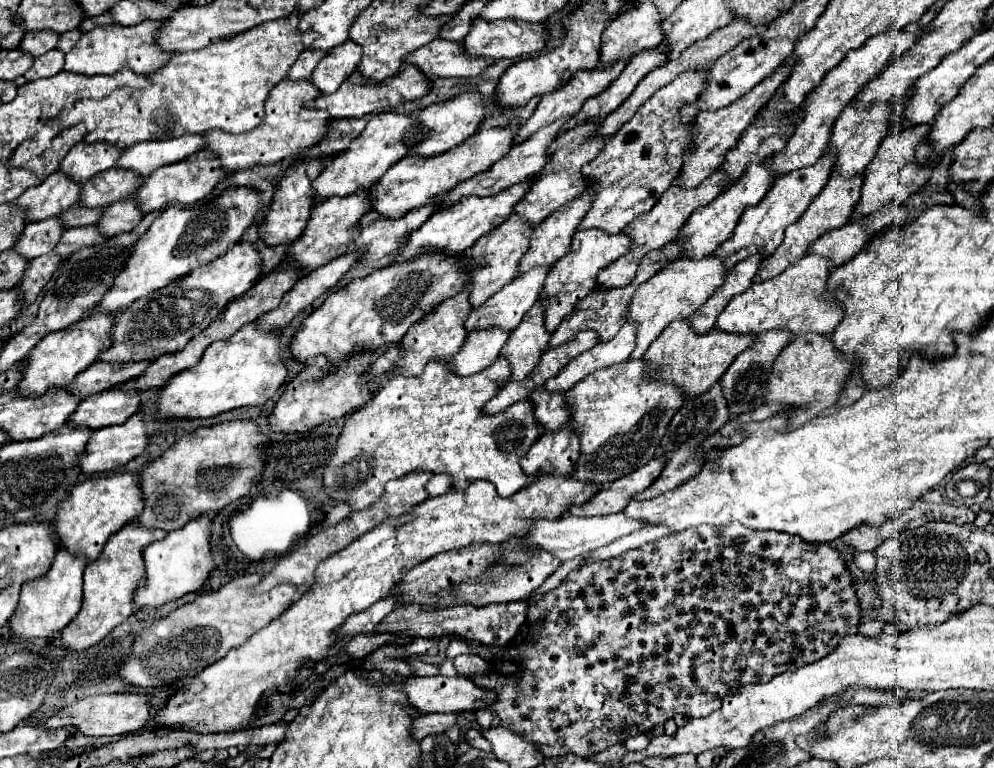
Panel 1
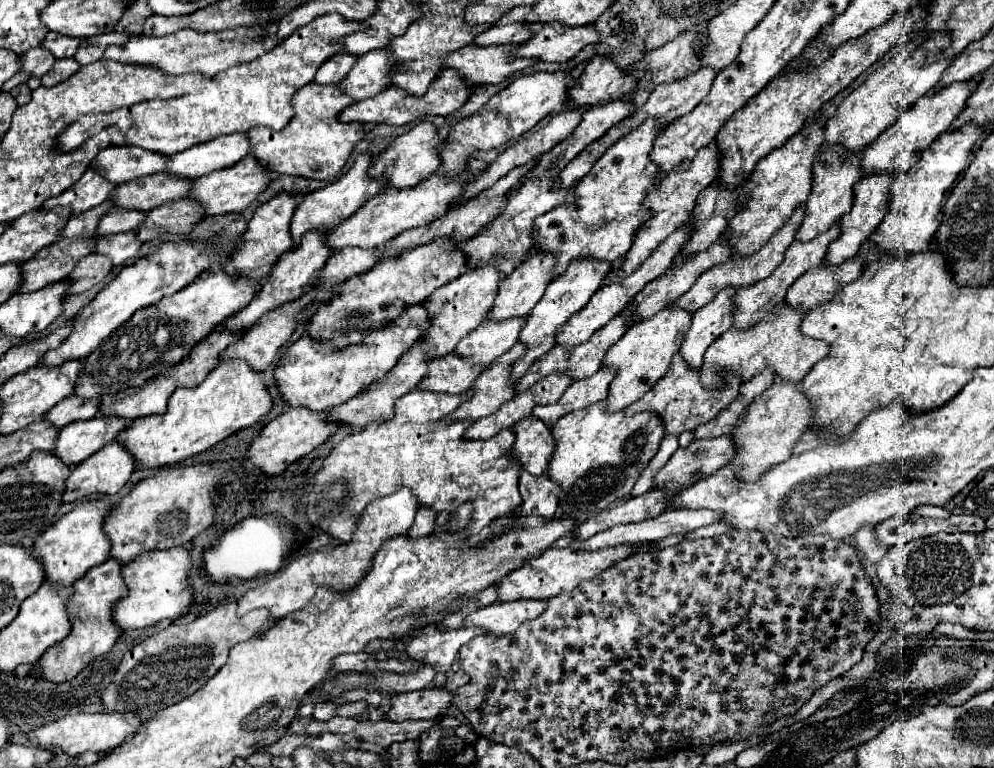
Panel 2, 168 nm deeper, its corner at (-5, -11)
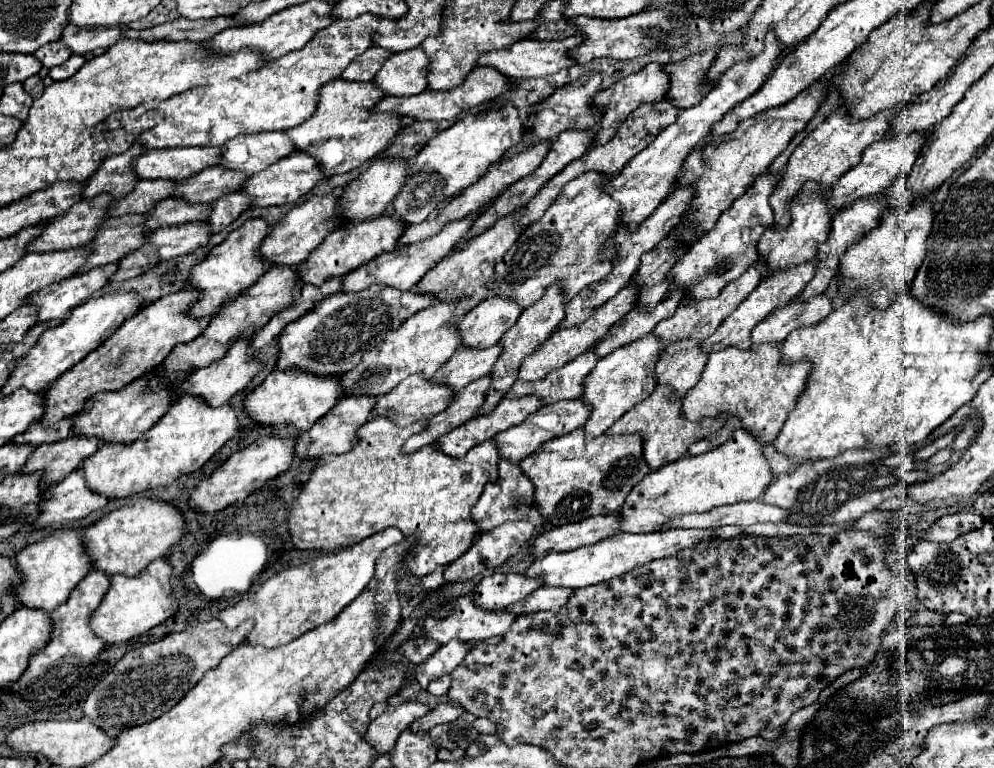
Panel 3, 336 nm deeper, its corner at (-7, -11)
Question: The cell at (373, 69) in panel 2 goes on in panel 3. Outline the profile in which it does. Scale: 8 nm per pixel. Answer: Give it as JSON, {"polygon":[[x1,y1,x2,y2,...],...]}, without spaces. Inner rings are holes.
{"polygon":[[421,48,393,54,375,76,375,84,385,92,425,92,427,90,429,56]]}

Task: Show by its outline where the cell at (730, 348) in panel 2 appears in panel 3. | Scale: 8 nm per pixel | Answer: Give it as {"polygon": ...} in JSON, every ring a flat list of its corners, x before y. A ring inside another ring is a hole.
{"polygon":[[763,344,757,350,745,352,737,348,723,348,709,356,699,382,689,394,685,394,681,402,681,416,693,422,717,418,721,414,737,416,747,432,753,432,753,436,757,436,763,444,771,444,793,410,797,396,803,392,809,372,809,362,781,364,779,344]]}

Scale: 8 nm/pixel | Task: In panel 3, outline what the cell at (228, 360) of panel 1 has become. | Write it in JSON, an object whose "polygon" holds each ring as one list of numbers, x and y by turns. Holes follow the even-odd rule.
{"polygon":[[181,396,133,446,99,444,97,452,81,462,85,484,91,492,109,500,129,498,147,490,171,486,179,476,199,470,229,438,239,432,237,416,229,404,209,408,191,396]]}

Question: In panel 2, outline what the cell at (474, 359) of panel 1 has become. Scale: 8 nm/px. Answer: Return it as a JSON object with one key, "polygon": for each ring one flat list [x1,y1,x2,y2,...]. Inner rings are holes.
{"polygon":[[459,354,439,356,431,360,429,372,421,380,419,388,427,388,431,392,463,394,473,386,473,382,485,368,487,364,471,364]]}

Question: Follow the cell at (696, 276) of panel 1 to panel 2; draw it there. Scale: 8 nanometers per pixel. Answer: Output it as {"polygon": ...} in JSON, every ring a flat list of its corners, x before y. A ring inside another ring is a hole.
{"polygon":[[671,302,663,310,659,310,655,316,647,320,639,320,633,326,629,326,623,338,607,350,603,366,615,364,615,368,619,368,619,376,615,376,615,380,611,382,611,392,607,396,609,412,627,408,631,402,639,400,639,396,643,396,667,372,671,364,671,356,681,348,683,336,687,334,691,326,691,318,693,318,693,312,685,308,675,308]]}

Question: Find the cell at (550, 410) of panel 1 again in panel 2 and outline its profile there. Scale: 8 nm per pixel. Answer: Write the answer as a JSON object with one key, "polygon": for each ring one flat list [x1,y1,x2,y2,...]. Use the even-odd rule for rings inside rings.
{"polygon":[[529,414,523,420,519,420,513,426,513,430,517,440,511,456,519,458,523,468,535,476,547,470,549,460,555,452,555,440,551,436,551,428,543,420]]}

